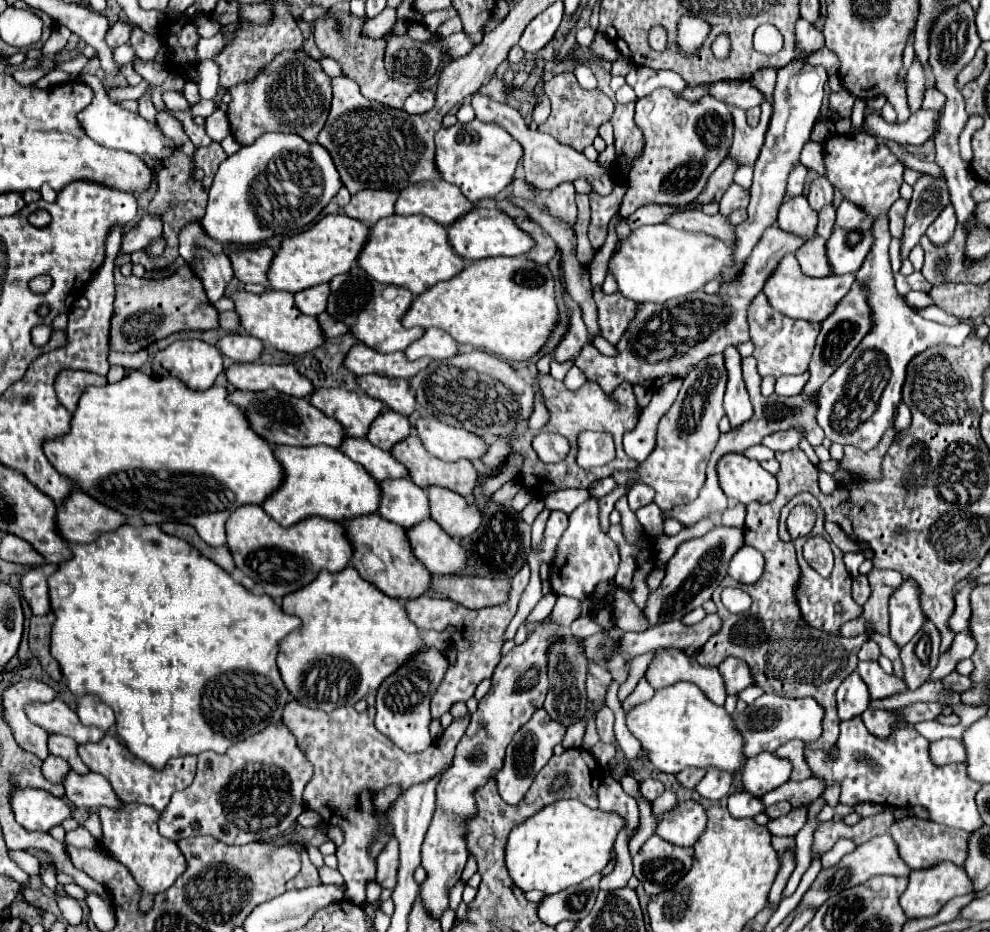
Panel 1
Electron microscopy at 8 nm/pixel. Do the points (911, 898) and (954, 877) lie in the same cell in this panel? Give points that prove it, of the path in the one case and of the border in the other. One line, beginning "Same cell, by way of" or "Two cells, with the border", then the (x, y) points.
Same cell, by way of (934, 889)

